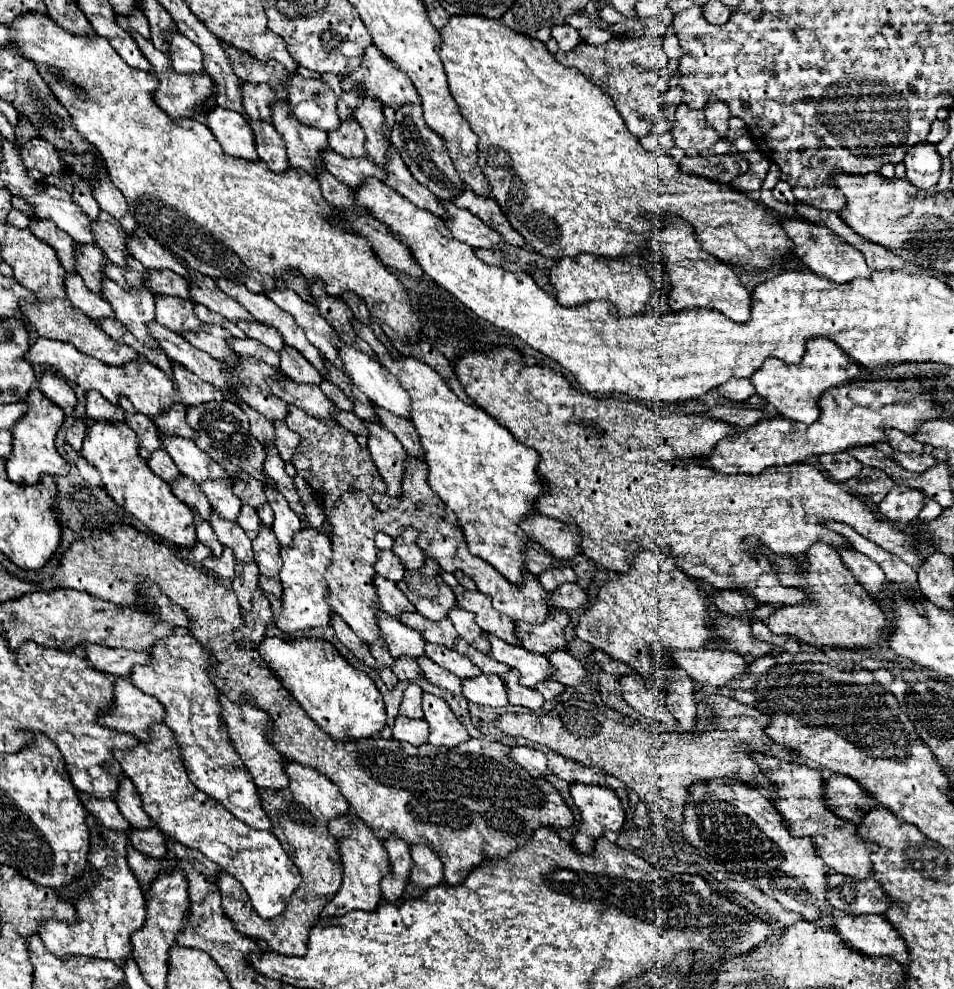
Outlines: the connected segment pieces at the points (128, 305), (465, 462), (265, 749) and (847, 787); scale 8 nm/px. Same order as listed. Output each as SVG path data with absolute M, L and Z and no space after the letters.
M106 275L100 281L100 293L104 301L112 307L114 317L140 341L158 347L152 337L148 337L146 323L154 319L154 301L152 293L146 289L124 289Z
M352 319L352 329L372 347L378 361L410 395L412 423L420 435L424 461L428 465L428 485L454 511L470 553L490 563L508 581L520 585L526 559L524 543L528 537L520 533L518 525L534 511L534 499L542 493L542 483L536 477L536 451L516 441L514 435L506 427L500 427L482 407L458 399L444 385L444 379L420 359L392 357L372 329L358 319Z
M218 695L220 701L220 721L226 725L228 737L236 749L236 753L240 755L240 759L244 761L244 767L248 769L248 773L252 775L256 787L266 787L272 791L280 791L288 785L286 773L284 773L284 757L272 749L272 745L268 745L268 737L264 737L264 725L268 721L268 715L262 709L256 709L254 705L238 705L232 703L226 695Z
M830 775L824 781L822 797L832 813L836 813L844 821L854 821L854 823L860 823L864 811L876 805L872 797L864 793L860 785L856 785L856 781L844 775Z

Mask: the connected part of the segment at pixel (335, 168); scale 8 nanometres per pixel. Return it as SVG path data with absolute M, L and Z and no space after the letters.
M324 151L320 155L324 161L324 167L344 185L350 185L352 189L360 187L364 177L376 177L384 179L384 173L380 167L374 165L370 157L342 157L336 151Z

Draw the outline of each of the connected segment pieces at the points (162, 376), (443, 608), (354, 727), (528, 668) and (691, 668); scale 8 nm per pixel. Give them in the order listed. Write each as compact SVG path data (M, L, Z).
M40 337L30 347L26 357L34 365L48 365L48 369L52 369L56 375L64 377L70 383L76 383L84 391L92 391L92 389L100 391L112 405L118 405L118 397L126 395L132 401L132 405L136 407L136 411L144 413L146 417L154 417L162 409L168 409L168 405L172 405L172 401L176 401L180 405L200 405L206 401L224 401L230 397L228 393L216 389L214 385L200 381L194 373L190 373L180 363L172 365L174 379L176 379L176 383L174 383L162 369L156 369L154 365L150 365L150 361L144 355L138 355L138 361L130 361L126 365L112 367L112 365L104 365L102 361L96 361L90 355L76 351L76 347L72 347L70 343L60 343L60 341Z
M426 557L420 569L406 571L404 579L396 583L408 601L412 601L416 611L432 621L448 617L448 609L456 605L454 591L440 577L438 569L440 567L436 567L436 561Z
M266 637L260 641L258 651L302 709L334 739L364 739L378 735L384 727L382 693L364 671L354 669L328 641L314 637L294 641Z
M486 633L484 637L490 641L492 657L520 673L520 685L534 687L536 683L540 683L552 675L552 667L544 655L530 653L524 647L506 643L498 637L492 637L490 633Z
M720 649L674 651L672 661L700 685L714 685L714 687L722 687L724 683L742 675L748 665L748 659L744 659L742 655Z

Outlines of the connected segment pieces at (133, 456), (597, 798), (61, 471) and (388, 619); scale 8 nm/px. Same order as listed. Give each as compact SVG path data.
M88 421L88 431L82 441L82 457L98 469L108 495L140 519L152 533L178 547L192 547L196 543L192 509L174 497L168 483L154 475L148 463L138 455L138 437L124 425L124 421Z
M572 783L570 795L580 809L580 825L574 833L572 847L578 853L592 853L592 845L608 831L618 833L626 821L624 807L612 789L600 785Z
M32 389L28 393L26 403L28 411L12 427L12 453L6 459L8 477L18 485L32 485L34 481L40 481L42 475L66 475L70 471L70 465L58 455L54 447L56 433L64 421L62 409L58 405L52 405L52 401L48 401L38 389Z
M384 611L376 613L376 621L378 621L380 635L388 645L388 651L392 657L400 657L402 653L410 657L424 655L424 639L420 637L418 631L402 625L396 617Z

